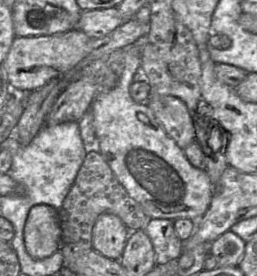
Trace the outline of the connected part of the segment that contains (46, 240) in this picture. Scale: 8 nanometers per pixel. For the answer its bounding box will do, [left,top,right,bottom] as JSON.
[24,204,60,260]

